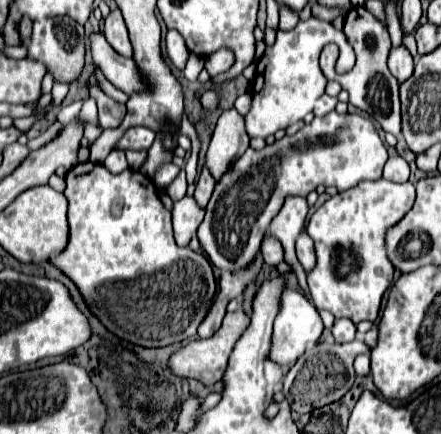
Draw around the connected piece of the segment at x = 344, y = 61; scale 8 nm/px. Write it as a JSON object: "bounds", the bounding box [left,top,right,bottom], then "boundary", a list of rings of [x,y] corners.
{"bounds":[245,17,355,137],"boundary":[[[309,17],[307,21],[299,21],[291,31],[277,31],[277,41],[267,47],[265,55],[257,63],[257,79],[253,83],[253,105],[245,115],[247,133],[251,137],[267,137],[285,129],[289,123],[303,119],[313,111],[315,101],[325,93],[327,79],[319,69],[319,53],[327,43],[335,43],[339,47],[337,71],[345,73],[355,63],[355,51],[345,39],[343,31],[335,29],[331,21],[321,21],[317,17]]]}

